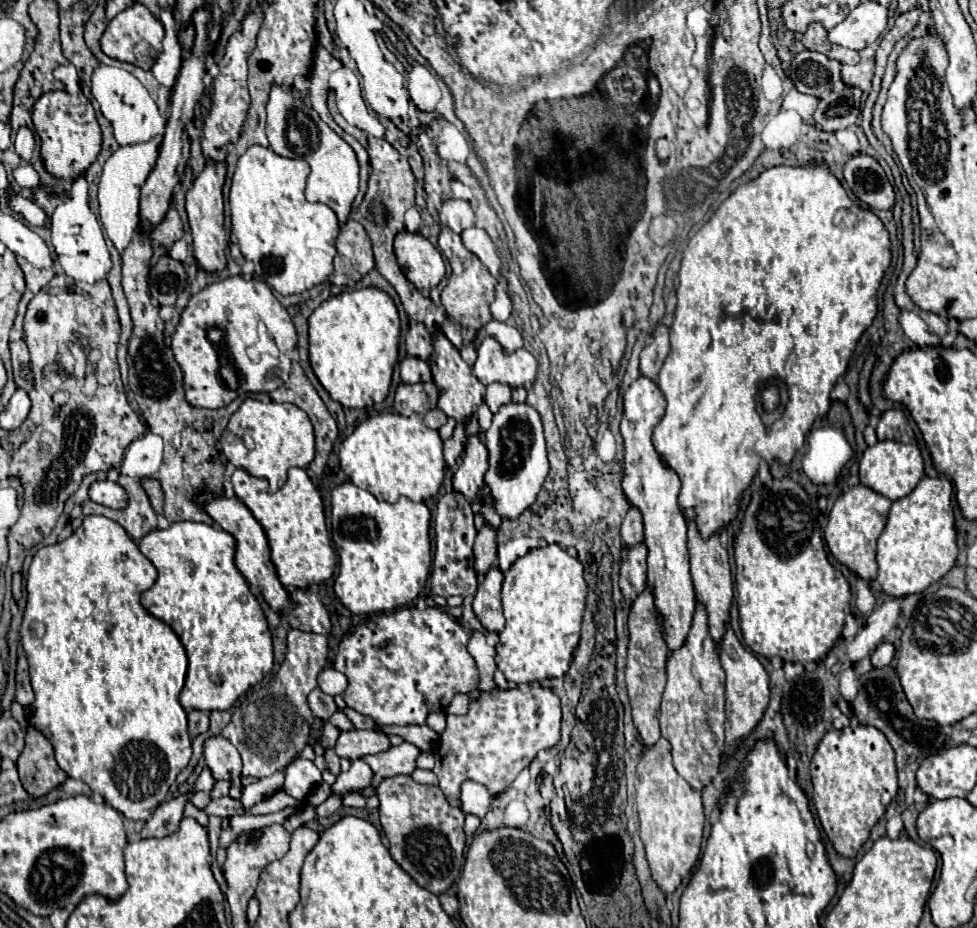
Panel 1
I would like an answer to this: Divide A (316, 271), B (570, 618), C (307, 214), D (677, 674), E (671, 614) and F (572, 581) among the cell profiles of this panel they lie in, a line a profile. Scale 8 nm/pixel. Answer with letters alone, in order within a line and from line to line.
A C
B F
D
E

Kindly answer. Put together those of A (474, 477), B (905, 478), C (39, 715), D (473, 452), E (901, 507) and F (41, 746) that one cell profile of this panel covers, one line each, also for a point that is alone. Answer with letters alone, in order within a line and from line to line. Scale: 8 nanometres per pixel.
A D
B
C
E
F

